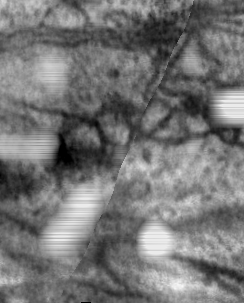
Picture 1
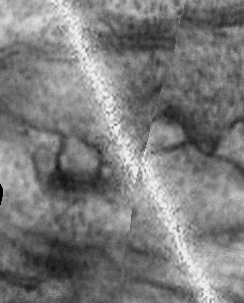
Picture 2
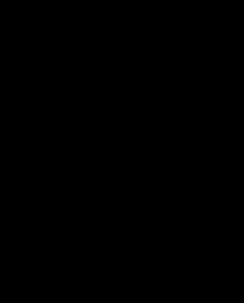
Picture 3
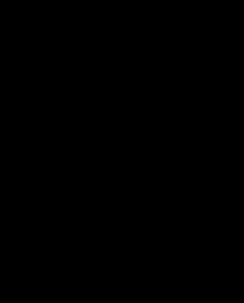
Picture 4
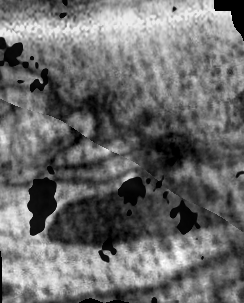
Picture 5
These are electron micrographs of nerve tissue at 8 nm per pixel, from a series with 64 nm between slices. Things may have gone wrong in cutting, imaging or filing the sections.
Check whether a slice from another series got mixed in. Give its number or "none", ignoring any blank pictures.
none

